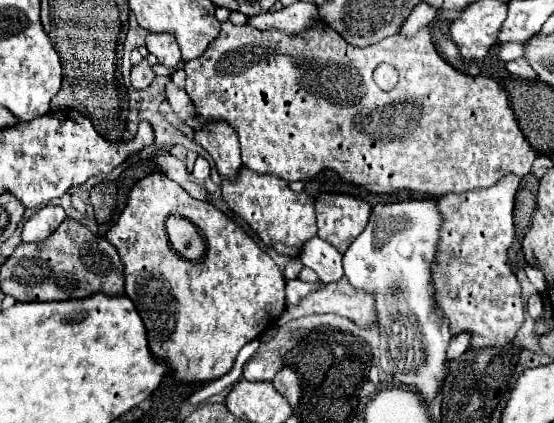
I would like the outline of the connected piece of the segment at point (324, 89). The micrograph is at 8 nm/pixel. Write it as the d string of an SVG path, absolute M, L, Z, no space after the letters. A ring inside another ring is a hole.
M223 22L221 24L221 32L219 36L209 44L209 48L205 50L203 56L185 62L185 74L187 74L187 82L185 82L185 92L191 96L195 110L201 118L205 120L225 120L229 122L239 136L241 142L241 158L243 164L257 172L257 174L275 174L281 176L287 182L307 182L313 176L317 176L319 170L331 168L335 170L345 182L351 184L359 184L363 188L367 188L373 194L387 194L387 192L395 192L395 190L411 190L411 192L427 192L433 196L441 196L447 192L469 192L475 188L485 188L485 186L493 186L501 176L513 172L519 176L525 176L535 160L535 150L529 146L529 142L525 140L515 114L511 110L511 104L507 100L507 92L505 88L495 82L489 76L467 76L461 74L459 70L455 70L453 66L449 66L435 50L433 40L431 40L431 30L429 28L421 28L417 32L417 36L413 38L403 38L399 34L389 36L385 40L381 40L379 44L373 46L365 46L365 48L357 48L347 44L341 36L337 36L337 32L333 28L329 28L325 22L317 22L313 24L311 32L307 32L305 36L285 36L277 30L257 30L249 24L245 26L233 26L231 22ZM381 62L389 62L397 68L399 72L399 82L395 86L395 90L381 90L375 82L373 82L373 70L381 64Z

